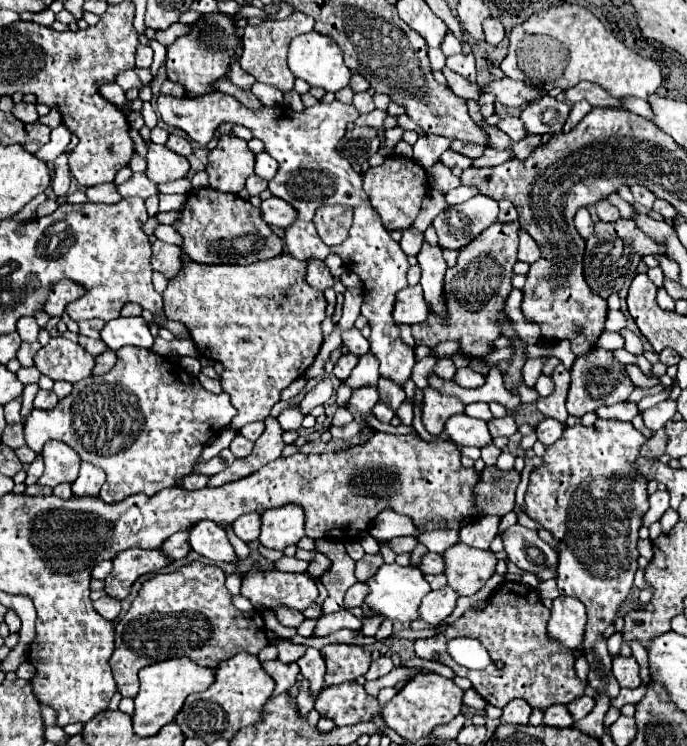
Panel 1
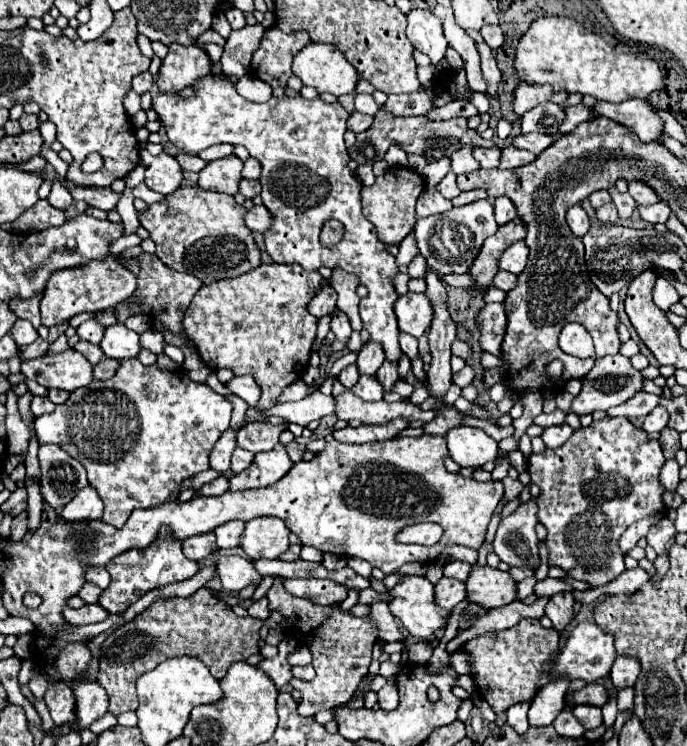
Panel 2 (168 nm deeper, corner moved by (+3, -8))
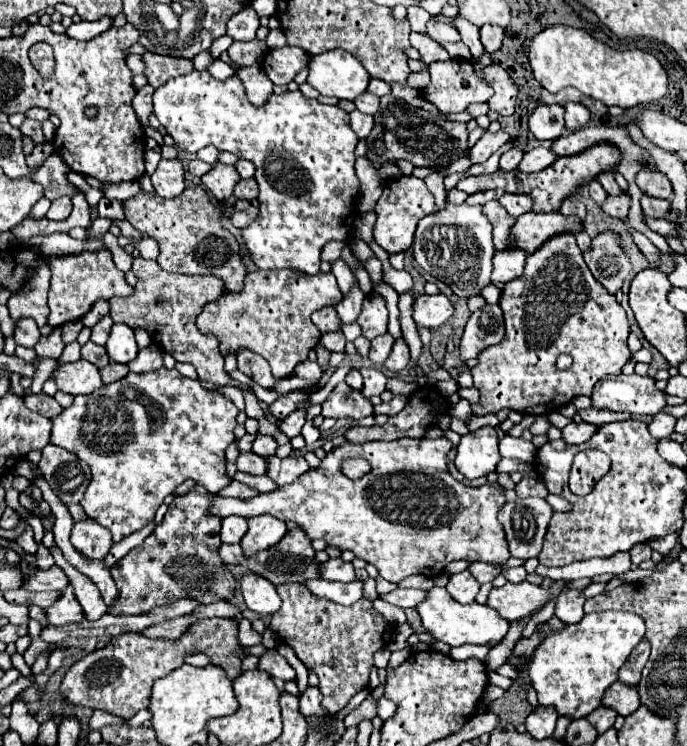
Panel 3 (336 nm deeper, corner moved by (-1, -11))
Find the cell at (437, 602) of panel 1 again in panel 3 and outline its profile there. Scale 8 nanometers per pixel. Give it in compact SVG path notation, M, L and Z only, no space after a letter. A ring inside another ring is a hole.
M462 571L462 573L456 573L450 577L448 585L446 585L448 593L458 601L458 603L472 603L478 589L480 589L480 583L470 575L470 571Z

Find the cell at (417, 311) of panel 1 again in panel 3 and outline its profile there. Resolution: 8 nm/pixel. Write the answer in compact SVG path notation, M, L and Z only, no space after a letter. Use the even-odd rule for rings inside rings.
M442 293L438 295L420 295L414 303L414 321L418 327L436 329L444 325L454 313L454 305Z

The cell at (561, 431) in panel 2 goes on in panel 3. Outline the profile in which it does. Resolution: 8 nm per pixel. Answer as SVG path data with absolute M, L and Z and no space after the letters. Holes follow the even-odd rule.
M568 423L564 429L562 429L562 439L570 445L580 445L584 443L586 439L590 439L594 435L594 431L598 431L598 425L590 425L590 423Z

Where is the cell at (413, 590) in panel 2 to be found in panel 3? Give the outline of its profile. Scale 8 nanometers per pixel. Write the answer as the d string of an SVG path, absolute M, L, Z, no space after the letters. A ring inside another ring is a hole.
M432 587L430 595L416 609L418 609L420 617L422 617L424 629L436 641L442 641L442 643L446 643L450 647L460 647L460 645L466 645L466 643L494 647L494 645L498 645L504 639L504 635L510 629L510 623L506 619L502 619L498 615L498 611L494 611L492 607L480 605L476 601L468 603L468 605L456 603L452 599L452 595L446 589L442 589L442 587Z

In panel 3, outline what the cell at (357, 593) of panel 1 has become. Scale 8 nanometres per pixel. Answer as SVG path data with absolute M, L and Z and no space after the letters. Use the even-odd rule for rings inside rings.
M394 589L388 595L382 595L382 599L386 599L388 603L408 609L408 607L416 607L418 603L422 603L422 599L428 595L426 589Z

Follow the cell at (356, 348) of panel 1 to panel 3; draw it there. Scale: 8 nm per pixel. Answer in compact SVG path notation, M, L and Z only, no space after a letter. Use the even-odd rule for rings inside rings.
M354 285L350 289L350 293L346 293L342 297L342 301L336 305L338 317L342 319L342 323L354 323L356 317L360 315L360 307L362 307L362 299L366 297L366 293L360 289L360 285Z

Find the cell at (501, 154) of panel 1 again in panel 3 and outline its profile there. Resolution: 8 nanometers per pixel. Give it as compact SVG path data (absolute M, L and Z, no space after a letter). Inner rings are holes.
M544 147L530 149L524 153L524 159L518 165L518 171L526 171L526 173L542 171L544 167L550 167L554 161L556 161L556 155L550 149L544 149Z

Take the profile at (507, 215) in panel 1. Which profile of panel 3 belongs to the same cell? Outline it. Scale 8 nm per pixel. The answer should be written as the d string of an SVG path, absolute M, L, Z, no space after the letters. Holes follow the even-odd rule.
M506 193L506 195L500 197L500 205L502 205L512 217L520 217L520 215L532 211L532 203L534 203L534 201L530 201L530 197L526 197L526 195L510 195L510 193Z

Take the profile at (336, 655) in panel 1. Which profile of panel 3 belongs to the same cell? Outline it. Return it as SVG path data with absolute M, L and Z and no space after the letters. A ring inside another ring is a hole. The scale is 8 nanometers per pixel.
M296 583L276 587L282 597L282 607L272 615L270 629L294 649L296 657L312 669L320 679L324 695L322 705L330 713L342 711L348 701L368 685L372 671L372 655L382 649L392 637L392 625L380 615L370 599L362 599L350 607L330 603L310 595L310 591Z

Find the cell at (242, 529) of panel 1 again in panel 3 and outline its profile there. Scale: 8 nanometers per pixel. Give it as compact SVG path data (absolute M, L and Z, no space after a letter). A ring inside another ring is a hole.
M234 515L222 519L222 531L220 531L222 543L240 543L244 533L246 533L246 519Z

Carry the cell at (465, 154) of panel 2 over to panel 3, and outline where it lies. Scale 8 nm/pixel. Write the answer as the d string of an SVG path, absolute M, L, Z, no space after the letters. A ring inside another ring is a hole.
M486 131L478 143L470 149L470 159L472 163L484 163L494 151L498 151L500 147L504 147L506 143L512 143L516 137L506 133L506 131L498 131L498 133L490 133Z

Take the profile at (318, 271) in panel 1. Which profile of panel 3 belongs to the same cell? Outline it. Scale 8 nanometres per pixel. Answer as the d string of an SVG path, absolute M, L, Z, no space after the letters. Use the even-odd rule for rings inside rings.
M326 307L322 311L316 311L312 315L312 323L320 329L320 333L330 333L330 331L340 331L340 325L338 323L338 315L334 311L334 307Z

